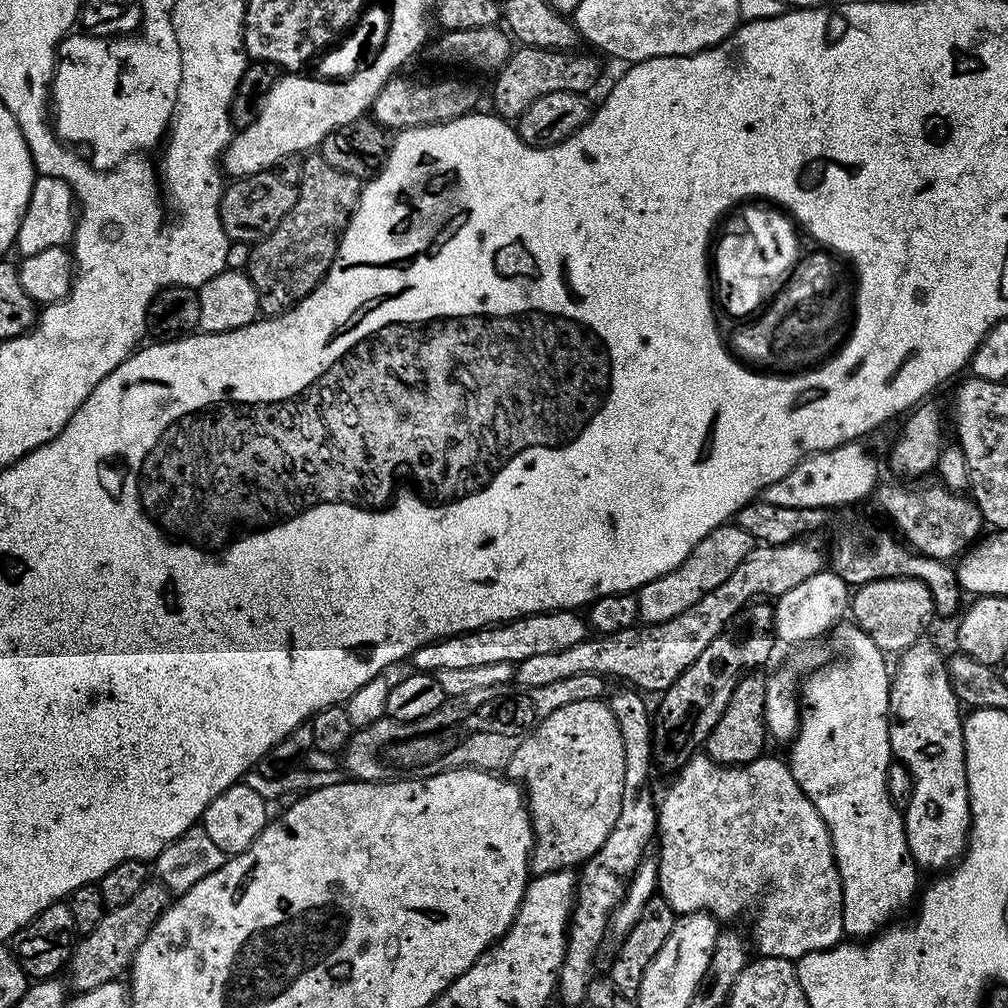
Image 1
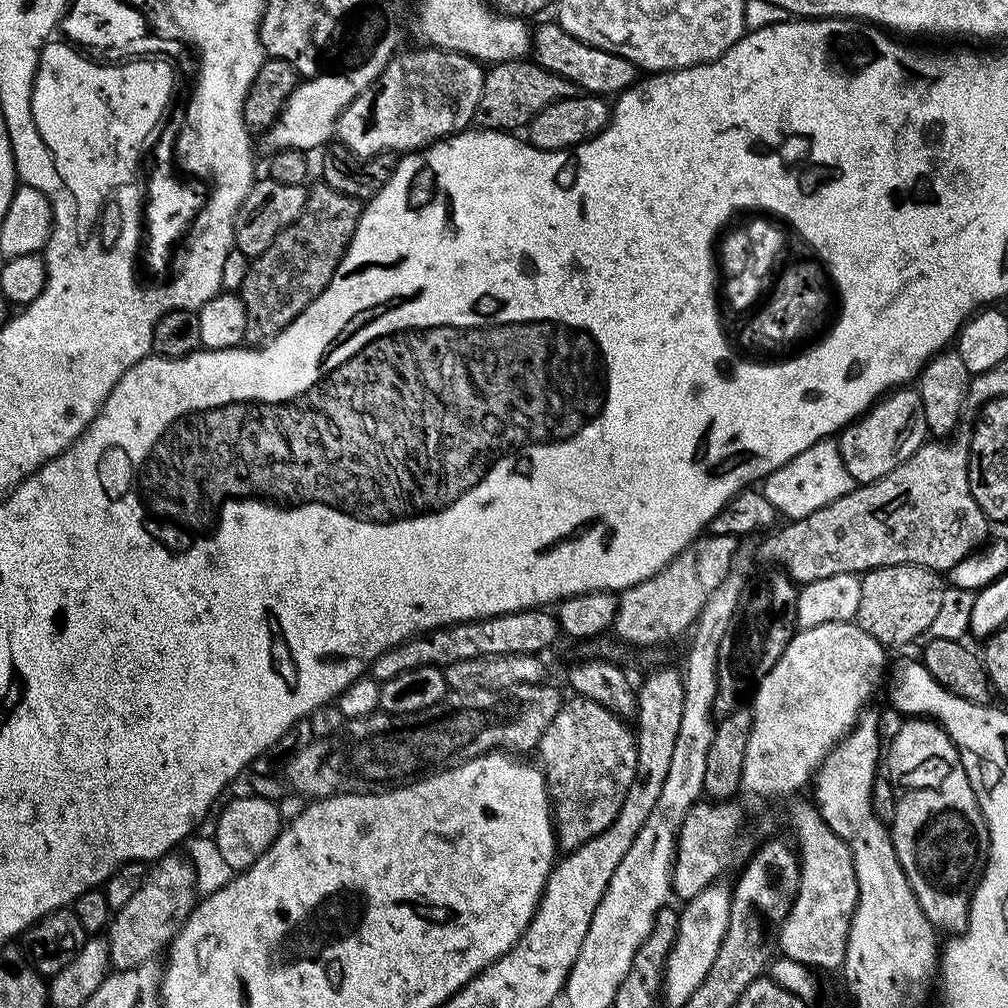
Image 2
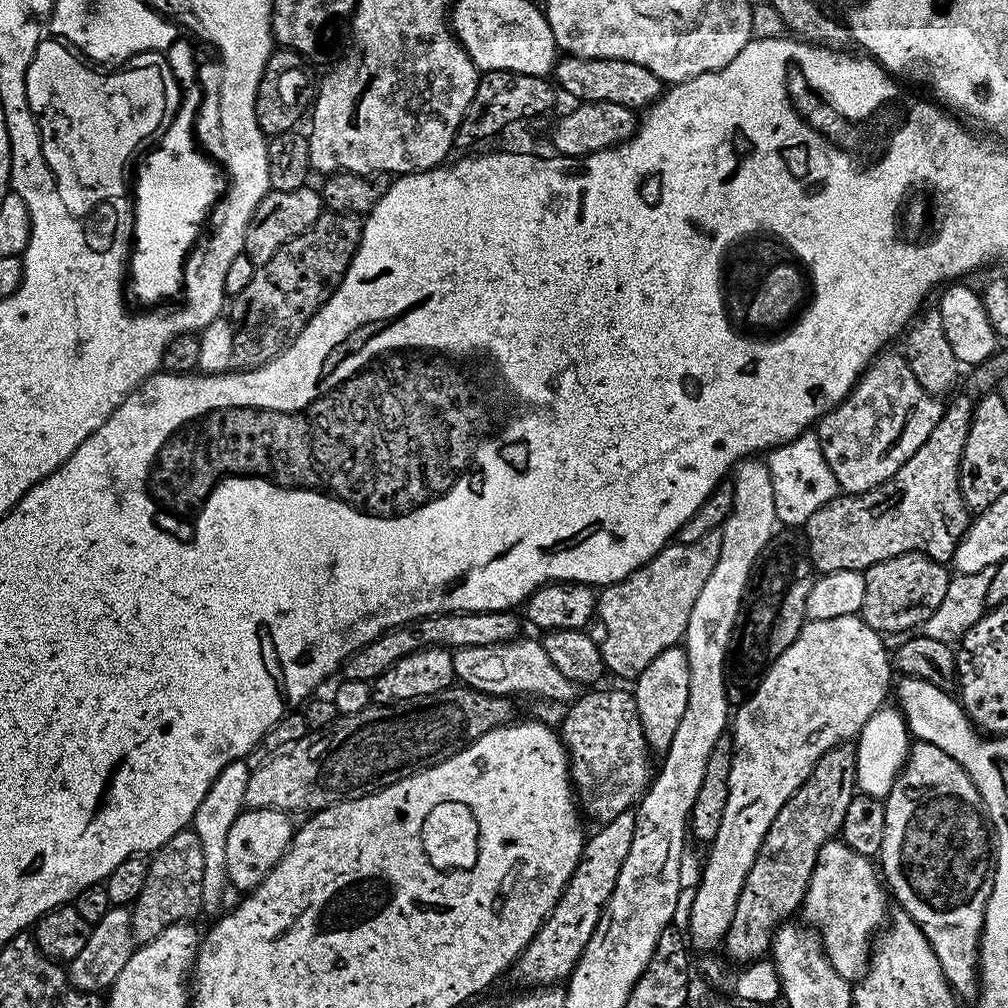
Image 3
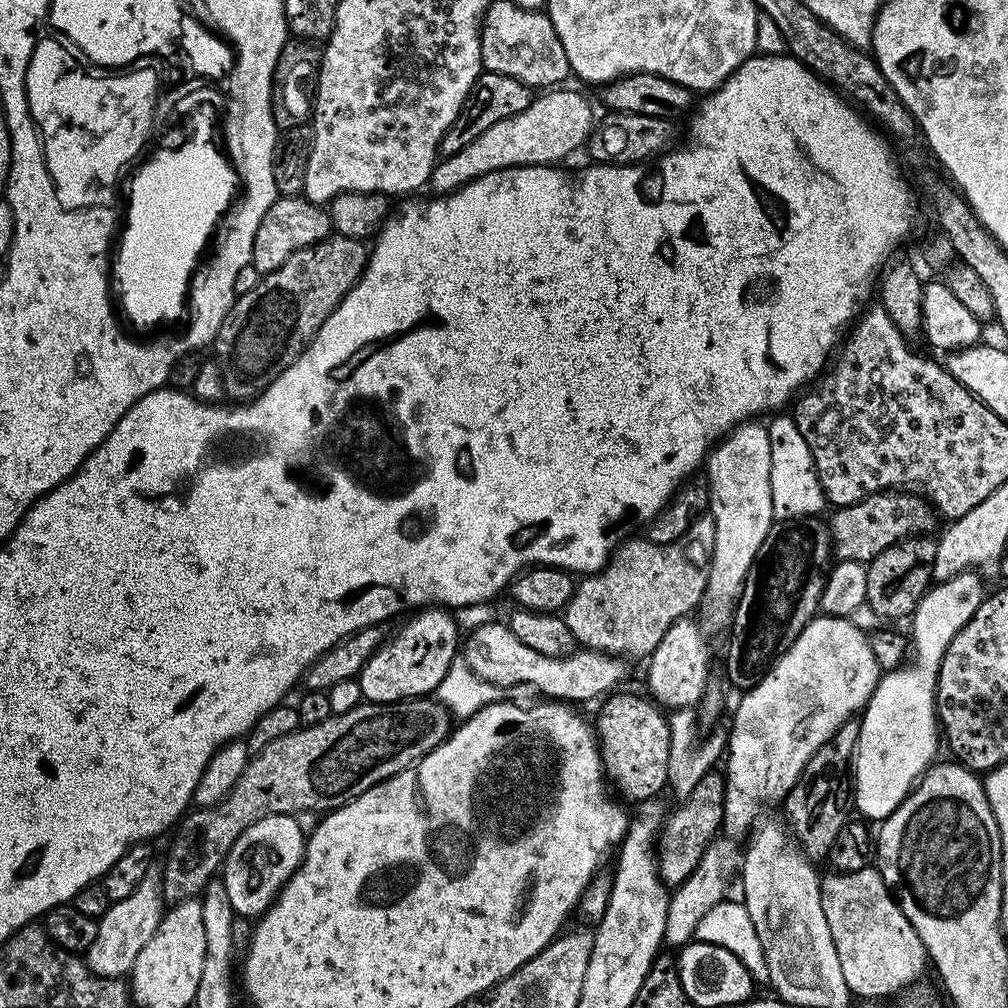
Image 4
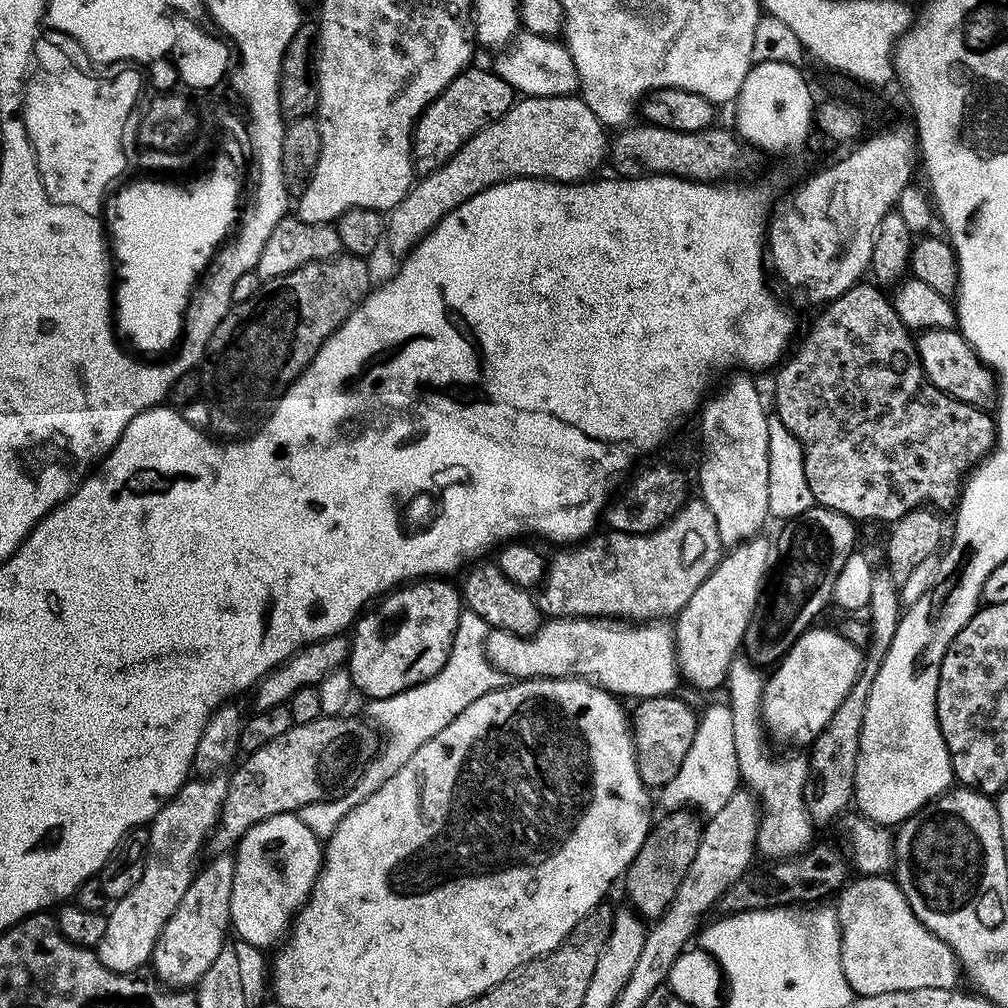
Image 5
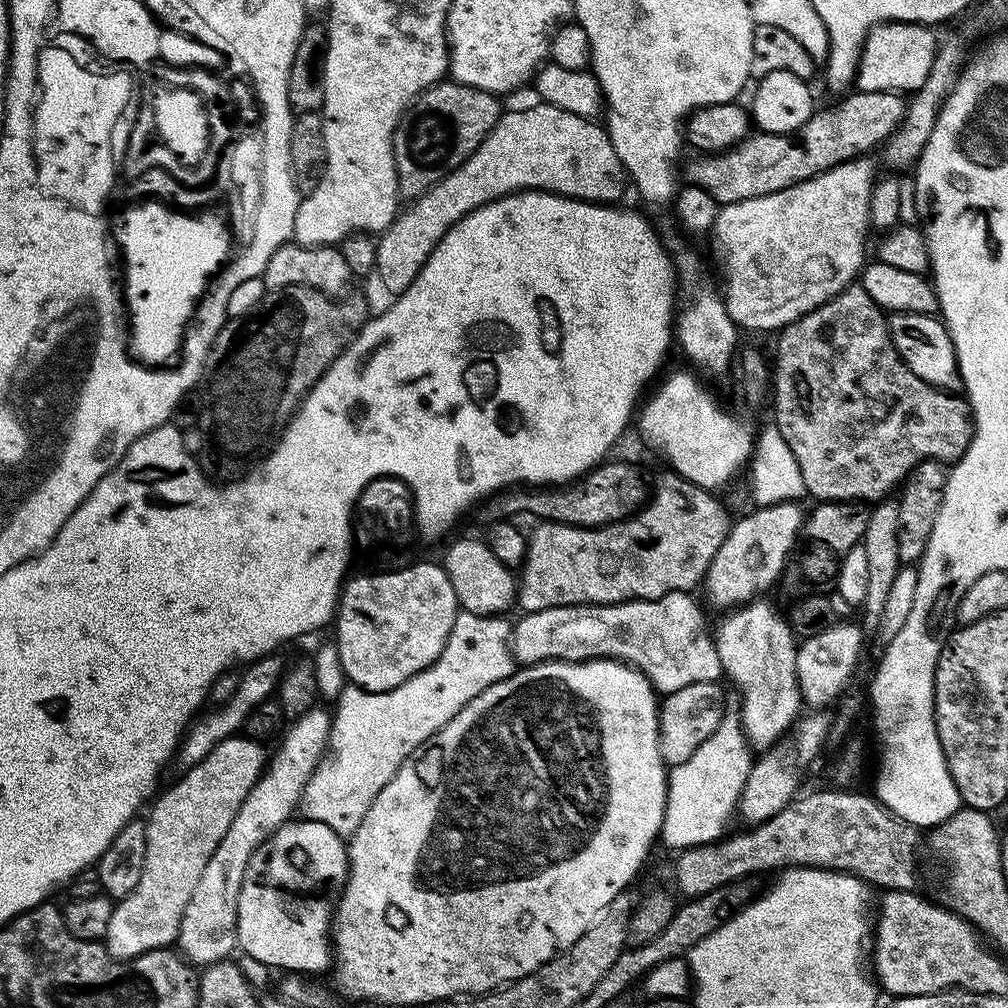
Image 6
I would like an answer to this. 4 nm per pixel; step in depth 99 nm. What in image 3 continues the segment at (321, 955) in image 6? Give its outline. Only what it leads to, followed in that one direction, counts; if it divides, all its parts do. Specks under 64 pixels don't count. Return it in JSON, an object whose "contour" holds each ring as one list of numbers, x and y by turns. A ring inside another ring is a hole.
{"contour":[[248,808,234,821,226,839,226,870,229,885,240,894,256,888,292,845,293,817,277,808]]}

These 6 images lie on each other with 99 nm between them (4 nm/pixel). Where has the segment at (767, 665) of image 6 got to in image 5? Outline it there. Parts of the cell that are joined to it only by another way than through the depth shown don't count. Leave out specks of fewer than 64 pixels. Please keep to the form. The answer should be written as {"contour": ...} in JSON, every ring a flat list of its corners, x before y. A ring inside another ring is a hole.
{"contour":[[747,658,733,659,728,667,726,704,732,710,734,750,741,781,758,797,760,823,756,826,756,852,775,862,807,852,814,840,814,825,804,801,804,787,808,781,807,755,779,760,768,749,770,740,760,715,766,680,763,675,760,677,760,672,761,669]]}

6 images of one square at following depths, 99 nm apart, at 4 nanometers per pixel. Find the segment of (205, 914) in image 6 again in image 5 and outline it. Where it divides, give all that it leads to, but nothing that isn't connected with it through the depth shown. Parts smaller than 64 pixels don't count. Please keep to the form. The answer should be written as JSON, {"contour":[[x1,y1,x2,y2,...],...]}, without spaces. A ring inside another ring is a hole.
{"contour":[[216,854,208,865,193,876,178,910,166,922,162,934,152,951,150,968,166,986,184,990,195,985,206,973,218,952,226,945,224,932,230,924,230,894,234,890,235,859,228,854]]}

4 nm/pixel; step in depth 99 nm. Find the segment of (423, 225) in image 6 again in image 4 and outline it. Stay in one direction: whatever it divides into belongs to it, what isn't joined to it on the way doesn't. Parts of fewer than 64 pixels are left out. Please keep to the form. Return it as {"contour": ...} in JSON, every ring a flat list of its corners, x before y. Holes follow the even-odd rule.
{"contour":[[548,90,543,94,537,95,530,102,530,106,526,106,526,110,522,110,522,114,514,114,510,118,502,118,502,122,494,122,494,126,490,126,490,130,485,130,483,134,478,134,478,138,474,138,474,142,470,142,470,146,462,146,462,150,458,150,458,154,453,156,445,156,437,163,436,167,432,170,432,179,430,181,430,188,433,188,433,193,447,194,454,192,456,189,461,188,464,184,468,184,471,180,477,180,479,176,485,176,491,172,497,172,503,168,521,168,522,166,530,166,531,164,547,164,549,166,559,165,560,160,564,160,571,154,575,148,583,149,588,143,588,137,592,135,594,127,594,119,592,120,592,108,588,105,588,100,584,96,579,96,576,92,560,92,564,90]]}

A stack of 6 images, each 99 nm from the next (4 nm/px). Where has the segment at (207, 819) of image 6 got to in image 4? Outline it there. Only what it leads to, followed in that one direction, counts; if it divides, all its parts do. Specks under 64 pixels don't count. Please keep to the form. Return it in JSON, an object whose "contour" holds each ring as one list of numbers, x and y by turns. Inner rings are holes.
{"contour":[[153,870,146,874,146,878,142,878,138,890,134,890,130,898,109,903,106,914,98,921,98,934,86,953,88,969,99,976,127,977,138,954,142,954,142,946,154,938,154,930,158,930,165,911,162,876,159,871]]}

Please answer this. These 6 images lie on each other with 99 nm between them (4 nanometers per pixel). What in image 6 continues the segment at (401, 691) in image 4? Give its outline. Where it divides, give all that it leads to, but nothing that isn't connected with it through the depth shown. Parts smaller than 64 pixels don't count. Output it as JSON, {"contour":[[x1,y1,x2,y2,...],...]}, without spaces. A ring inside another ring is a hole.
{"contour":[[439,563,412,564,397,572,384,571,356,574,360,576,353,580,351,577,343,585,334,617,334,643,342,658,345,677,355,687,364,688,367,692,394,690,402,686,402,682,414,678,414,674,429,668,442,654,450,638,450,630,454,630,454,618,458,611,454,586,450,586,450,578]]}

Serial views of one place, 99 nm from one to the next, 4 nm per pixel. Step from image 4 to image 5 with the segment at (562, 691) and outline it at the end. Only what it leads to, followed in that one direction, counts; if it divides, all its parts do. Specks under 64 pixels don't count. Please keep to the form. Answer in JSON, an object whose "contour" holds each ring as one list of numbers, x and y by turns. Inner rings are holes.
{"contour":[[573,616,571,618,548,618,540,625,539,632,535,636,515,636,501,628,494,628,489,631,486,642,484,643,486,650,486,658,491,662,495,668,500,672,505,672,510,678,516,680,537,680,540,676,542,678,566,678,571,676,573,678,594,678,595,683,599,687,605,688,606,691,611,692,617,698,625,698,624,696,636,696,637,701,649,700,655,696,666,696,677,691,676,683,681,683,682,677,680,669,676,667,676,638,674,635,674,628,671,623,665,622,663,619,650,620,647,622,632,623,618,620,615,618,585,618,582,616]]}

